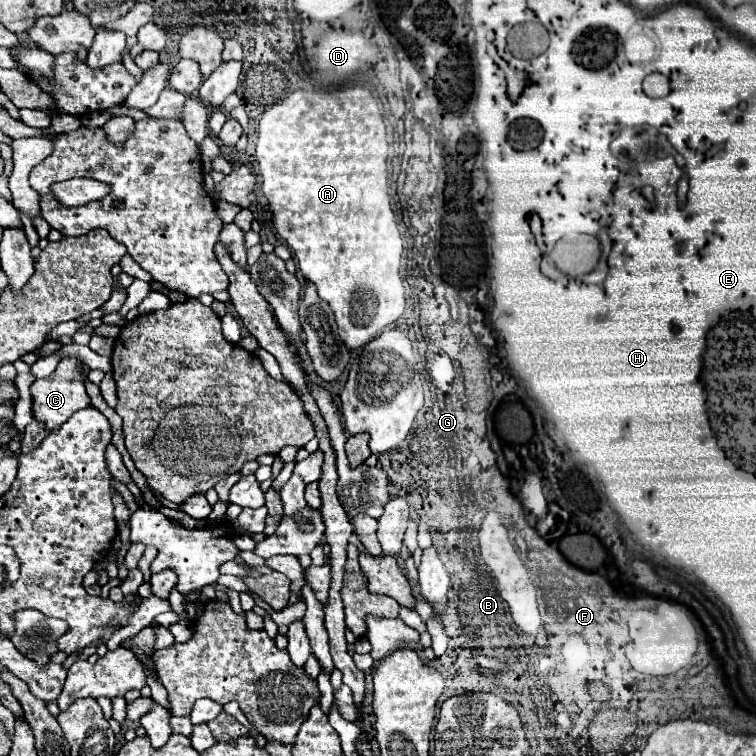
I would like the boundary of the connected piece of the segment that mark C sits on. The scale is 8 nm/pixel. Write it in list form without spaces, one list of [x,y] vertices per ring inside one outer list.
[[[65,357],[59,361],[57,369],[47,379],[37,379],[31,385],[33,395],[33,417],[45,425],[45,429],[55,431],[59,429],[75,411],[85,409],[89,405],[89,397],[85,393],[83,375],[79,371],[81,361],[77,357]]]

